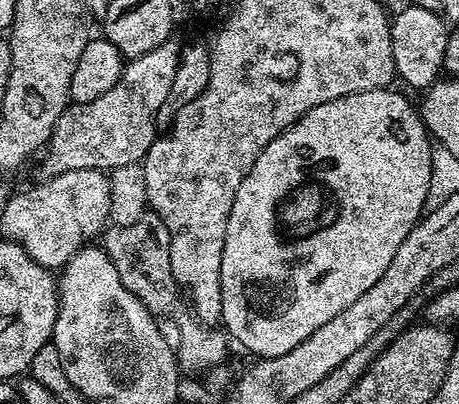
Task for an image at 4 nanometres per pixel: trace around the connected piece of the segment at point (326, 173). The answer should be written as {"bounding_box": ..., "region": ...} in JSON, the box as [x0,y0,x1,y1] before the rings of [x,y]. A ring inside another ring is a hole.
{"bounding_box":[221,88,434,359],"region":[[[393,88],[368,90],[343,96],[339,100],[331,100],[327,104],[319,104],[304,114],[291,128],[287,128],[263,152],[259,152],[259,160],[247,172],[243,184],[239,184],[239,192],[235,192],[235,204],[231,204],[231,216],[227,220],[227,240],[223,244],[223,264],[221,265],[221,291],[223,292],[223,312],[221,322],[228,337],[233,338],[245,350],[257,354],[258,359],[283,356],[283,352],[291,352],[297,344],[303,344],[311,332],[323,328],[327,320],[339,316],[343,308],[355,304],[383,272],[387,272],[387,264],[395,260],[395,252],[399,252],[399,244],[407,240],[413,227],[421,221],[426,213],[425,201],[427,188],[431,188],[431,156],[434,143],[425,129],[425,120],[421,117],[418,107],[412,106]]]}

